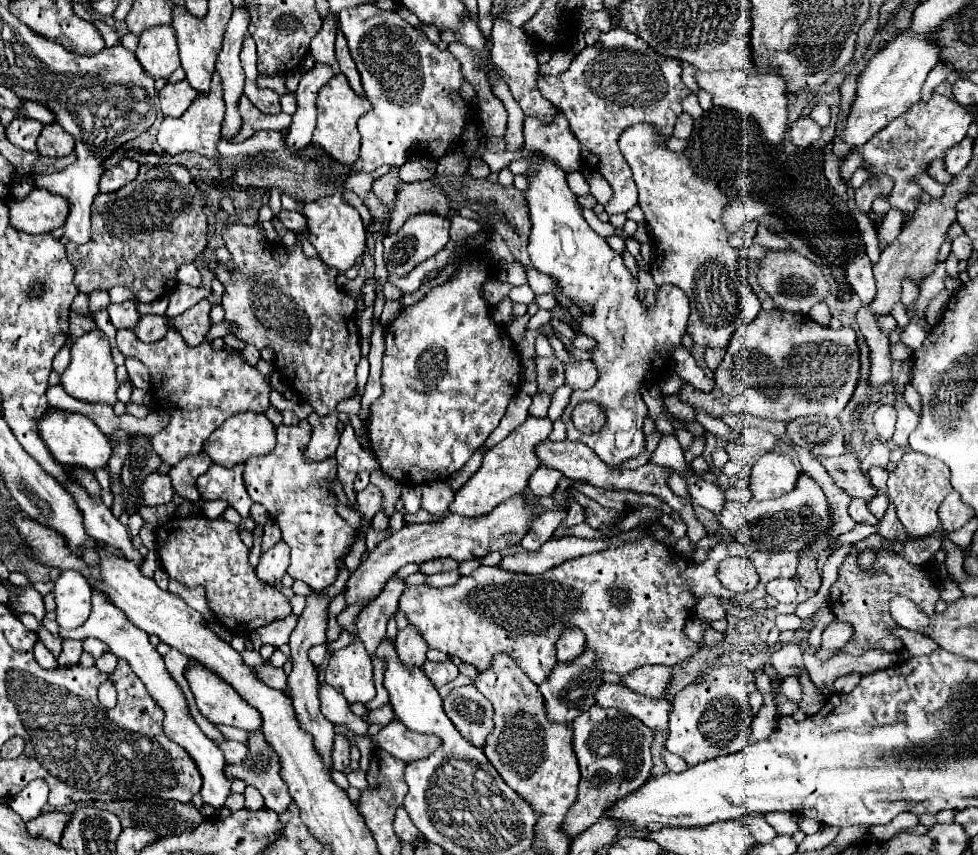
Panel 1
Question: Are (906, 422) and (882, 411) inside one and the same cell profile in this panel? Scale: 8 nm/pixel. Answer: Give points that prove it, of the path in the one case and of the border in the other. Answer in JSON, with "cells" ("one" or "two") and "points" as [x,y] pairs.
{"cells":"two","points":[[891,442],[896,429],[896,422],[898,417],[896,412],[896,405]]}

